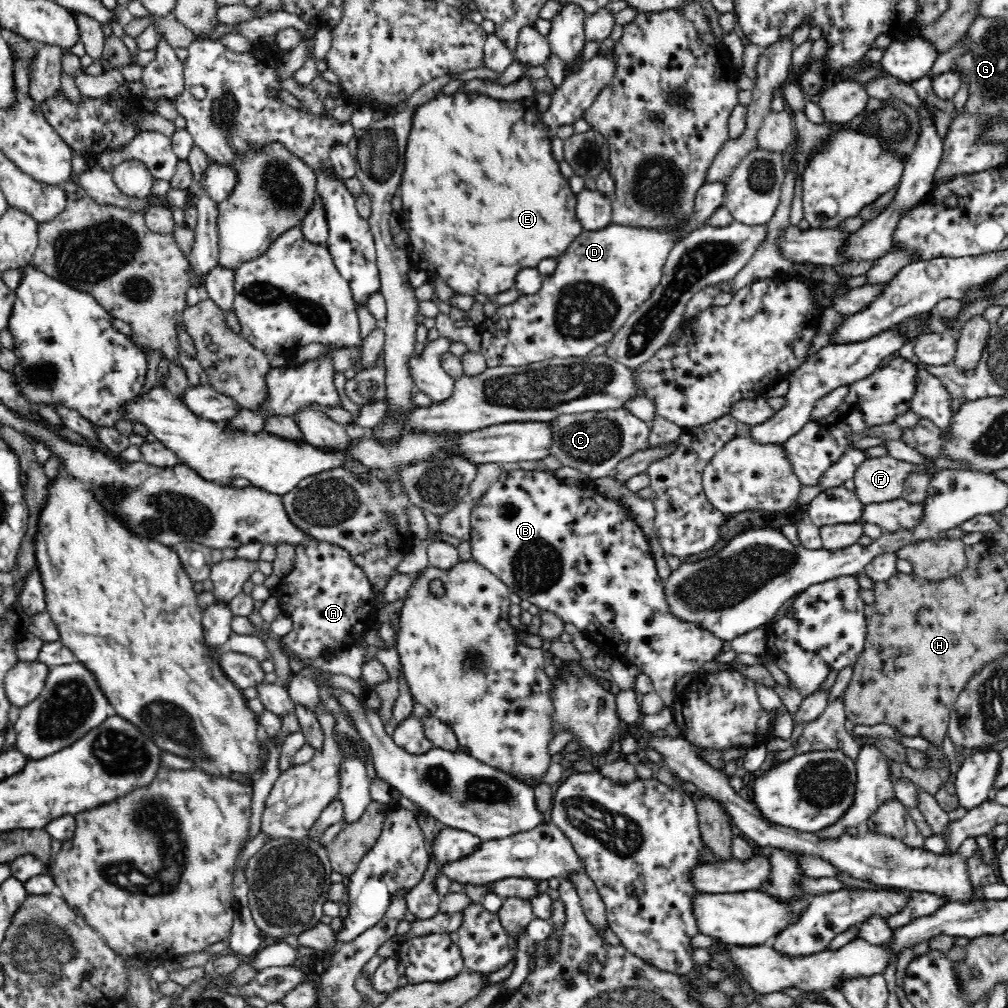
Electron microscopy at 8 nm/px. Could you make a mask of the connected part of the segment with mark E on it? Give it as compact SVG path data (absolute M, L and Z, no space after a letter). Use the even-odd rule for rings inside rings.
M456 92L451 95L438 94L434 99L420 106L414 114L412 128L406 142L404 154L404 168L401 178L402 208L401 215L403 226L409 234L410 243L407 248L410 265L418 270L427 271L431 277L442 278L455 294L484 294L494 296L514 287L514 278L523 268L537 268L538 263L544 258L556 259L564 253L575 238L584 230L576 217L575 206L577 194L570 189L569 179L560 173L559 163L552 155L551 140L555 132L540 122L540 132L528 132L528 110L520 100L496 100L488 95L474 92Z

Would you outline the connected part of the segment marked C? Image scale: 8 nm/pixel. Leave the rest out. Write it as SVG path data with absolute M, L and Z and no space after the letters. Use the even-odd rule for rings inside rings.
M628 409L559 414L552 422L550 455L555 456L564 467L576 468L590 480L612 477L618 462L632 456L637 450L649 448L648 423L639 420Z

